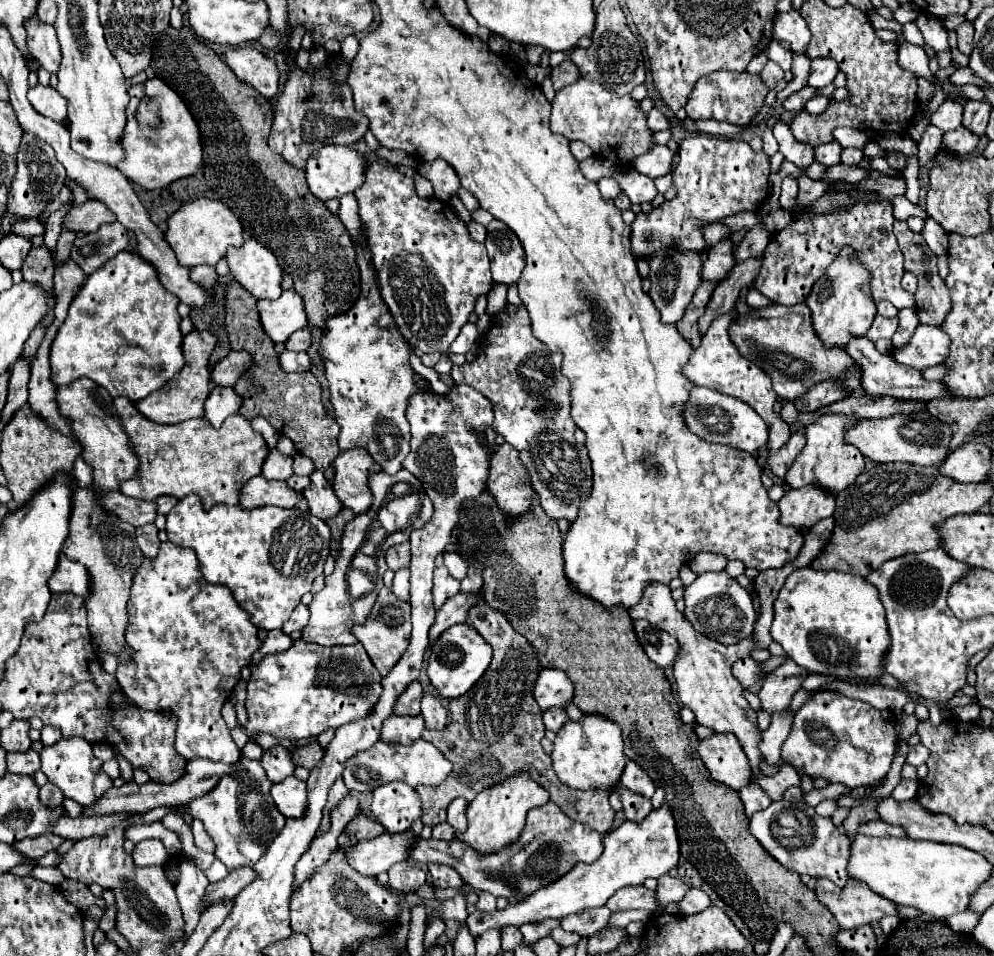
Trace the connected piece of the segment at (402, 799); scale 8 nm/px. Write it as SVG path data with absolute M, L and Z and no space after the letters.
M389 783L373 789L371 811L389 833L405 833L421 817L421 799L411 785Z

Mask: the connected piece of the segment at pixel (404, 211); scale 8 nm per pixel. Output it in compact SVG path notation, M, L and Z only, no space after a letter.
M371 161L367 165L367 181L355 193L359 203L359 217L367 247L373 255L373 267L381 285L381 297L387 303L405 341L421 353L443 353L459 335L461 327L469 321L479 295L487 295L493 287L489 257L483 243L471 239L467 225L453 213L449 203L435 197L423 199L417 195L413 179L399 173L397 167Z

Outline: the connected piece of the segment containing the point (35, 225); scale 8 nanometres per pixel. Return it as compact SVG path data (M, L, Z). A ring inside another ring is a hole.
M17 221L17 225L13 225L13 233L15 235L23 235L23 237L33 237L43 233L43 225L39 221Z

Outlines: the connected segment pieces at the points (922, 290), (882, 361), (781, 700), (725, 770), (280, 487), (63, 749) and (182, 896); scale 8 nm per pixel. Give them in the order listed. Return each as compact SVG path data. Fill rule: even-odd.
M895 221L893 231L895 231L895 237L899 241L899 249L905 257L905 271L913 273L919 279L919 289L915 293L919 321L929 323L929 325L941 325L943 319L947 317L949 309L951 309L951 297L949 297L949 289L947 289L945 281L939 277L939 271L937 271L937 255L927 247L921 233L915 233L909 229L907 221Z
M855 337L853 341L849 341L847 353L859 363L861 387L871 397L895 397L895 399L907 399L907 401L931 401L931 399L949 397L941 381L925 381L919 371L909 369L905 365L897 365L897 361L893 361L893 355L881 355L875 349L873 341L869 341L867 337Z
M785 659L785 663L781 663L773 673L769 673L761 685L761 691L759 691L761 709L767 713L777 713L785 709L807 677L809 677L809 671Z
M715 733L713 737L701 741L699 755L701 755L705 767L709 769L711 777L715 781L723 781L725 785L729 785L735 791L739 791L741 787L745 787L747 783L751 783L751 765L749 765L749 759L743 753L741 743L737 741L737 737L733 733Z
M257 475L247 481L247 485L241 491L241 507L243 509L255 509L265 505L277 505L277 507L295 507L303 499L303 493L297 493L289 489L285 481L267 481L263 475Z
M81 737L59 739L55 745L43 747L41 765L41 771L47 775L49 783L57 785L65 797L77 801L79 805L89 805L97 801L107 789L113 787L113 779L101 769L101 761L93 755L91 743Z
M185 857L181 861L181 877L179 883L175 885L175 893L179 899L179 905L183 909L183 917L185 917L185 937L193 933L193 929L199 923L199 915L203 913L203 901L207 895L207 877L203 875L203 871L195 865L193 859Z

